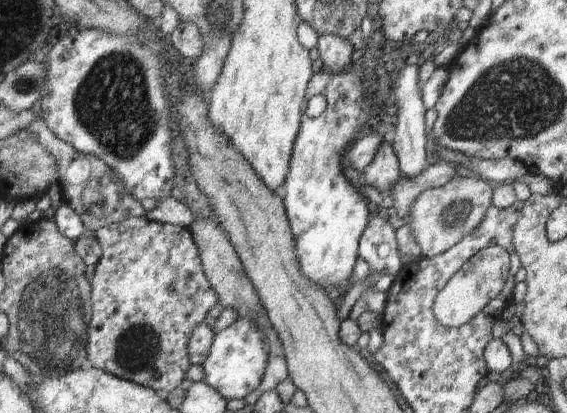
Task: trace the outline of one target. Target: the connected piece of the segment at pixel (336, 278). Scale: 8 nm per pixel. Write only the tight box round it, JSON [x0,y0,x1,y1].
[281,64,374,291]

